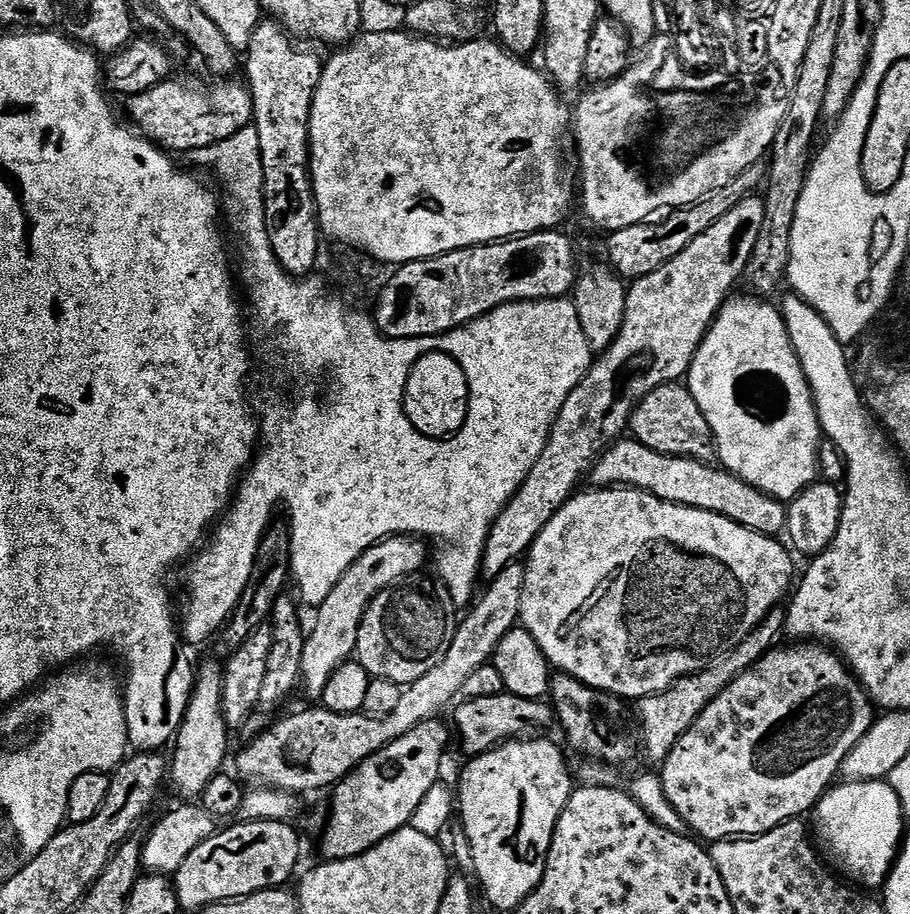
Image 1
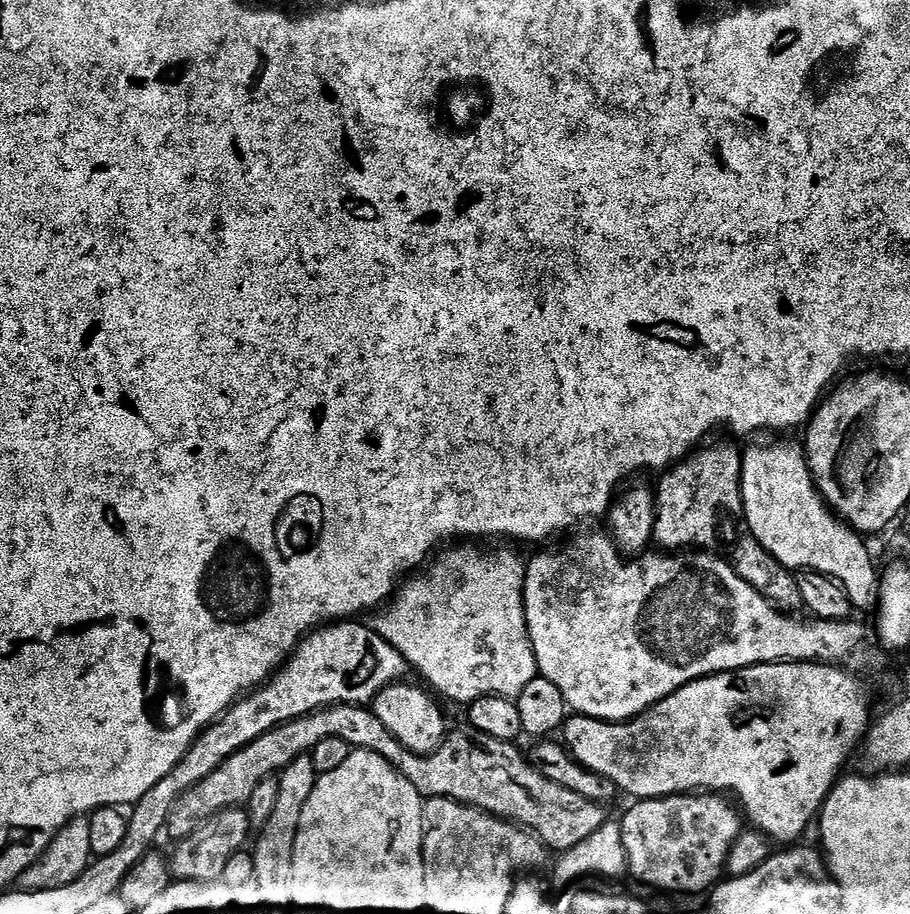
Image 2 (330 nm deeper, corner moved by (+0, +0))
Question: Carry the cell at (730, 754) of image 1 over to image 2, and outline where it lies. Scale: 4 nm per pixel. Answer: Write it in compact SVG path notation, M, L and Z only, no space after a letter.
M701 792L658 796L653 800L636 800L633 805L620 820L622 838L628 855L628 872L631 875L636 875L642 883L649 884L652 888L666 888L670 892L707 893L720 883L726 872L732 844L742 831L741 813L727 795Z

